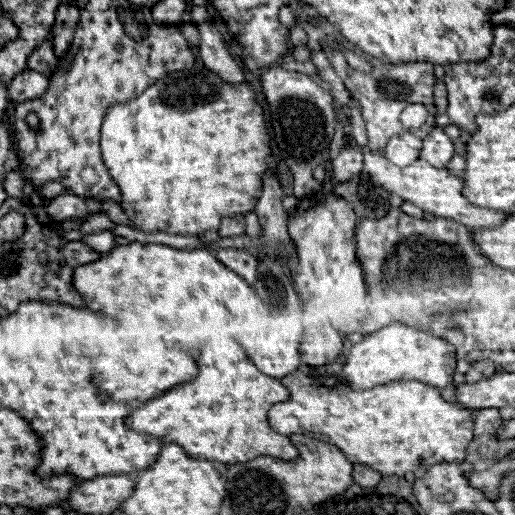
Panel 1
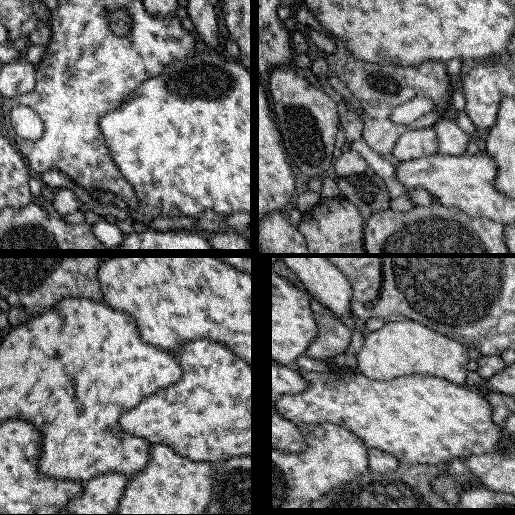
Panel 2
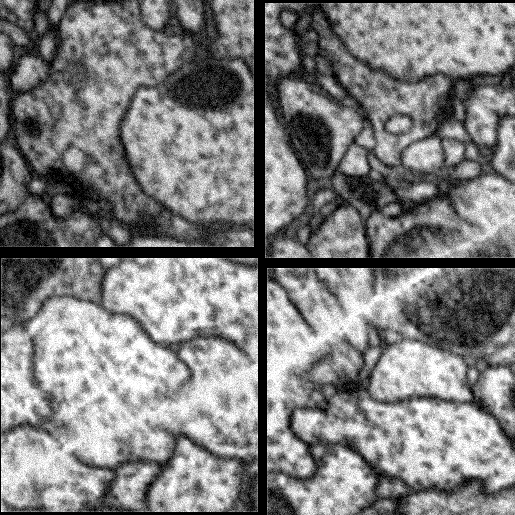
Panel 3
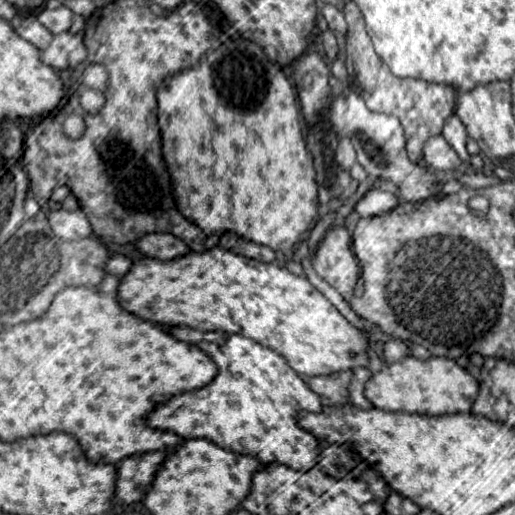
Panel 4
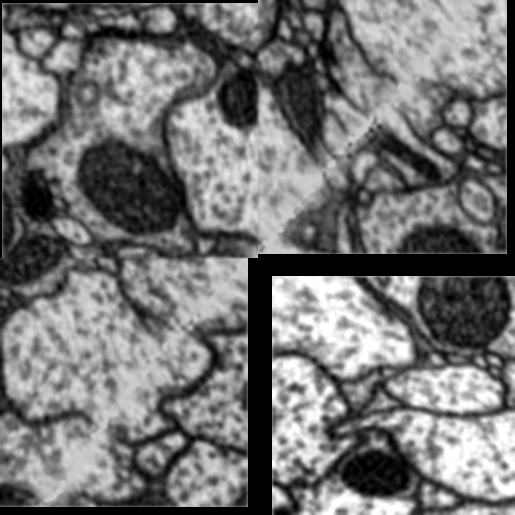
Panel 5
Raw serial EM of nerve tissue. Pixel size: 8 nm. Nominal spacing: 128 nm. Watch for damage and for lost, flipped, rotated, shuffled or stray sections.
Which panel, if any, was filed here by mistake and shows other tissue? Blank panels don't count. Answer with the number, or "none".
none

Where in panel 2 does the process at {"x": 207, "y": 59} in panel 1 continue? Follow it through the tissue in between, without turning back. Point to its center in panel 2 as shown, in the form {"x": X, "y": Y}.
{"x": 200, "y": 9}

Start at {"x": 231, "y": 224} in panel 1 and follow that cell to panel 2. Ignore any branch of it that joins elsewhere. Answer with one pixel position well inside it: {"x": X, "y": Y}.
{"x": 209, "y": 221}

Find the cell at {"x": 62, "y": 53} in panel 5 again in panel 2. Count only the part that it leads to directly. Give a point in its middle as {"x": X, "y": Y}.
{"x": 19, "y": 77}

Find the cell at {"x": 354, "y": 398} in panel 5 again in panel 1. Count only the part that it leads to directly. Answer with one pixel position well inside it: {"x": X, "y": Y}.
{"x": 321, "y": 344}

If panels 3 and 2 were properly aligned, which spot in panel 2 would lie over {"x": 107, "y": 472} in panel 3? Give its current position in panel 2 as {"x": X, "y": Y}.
{"x": 91, "y": 481}

